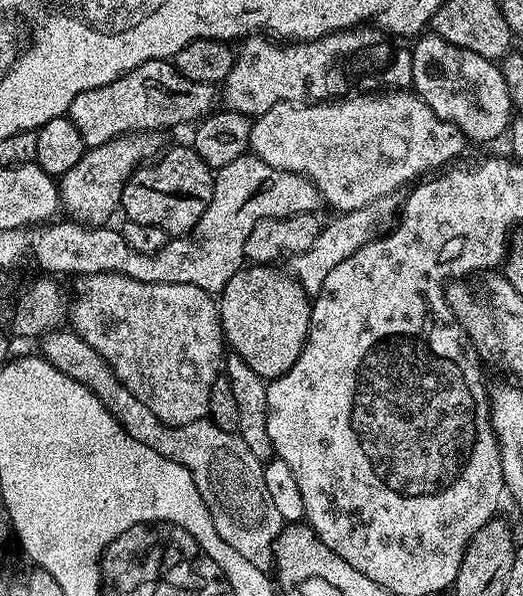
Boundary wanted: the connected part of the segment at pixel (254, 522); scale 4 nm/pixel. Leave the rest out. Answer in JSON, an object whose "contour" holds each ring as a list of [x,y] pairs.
{"contour":[[[70,329],[48,331],[42,340],[42,358],[53,365],[53,369],[61,369],[65,377],[73,377],[73,381],[81,381],[85,389],[89,389],[97,398],[119,403],[117,418],[127,432],[137,441],[149,445],[149,449],[157,449],[169,461],[177,461],[185,469],[189,469],[189,477],[193,477],[193,485],[197,485],[197,493],[201,493],[201,501],[209,509],[209,517],[213,517],[213,526],[221,533],[221,541],[225,545],[233,545],[245,561],[257,565],[257,569],[270,572],[275,563],[275,542],[279,534],[285,530],[281,513],[273,506],[273,497],[269,497],[269,488],[265,485],[264,464],[245,445],[243,436],[225,429],[217,429],[209,421],[190,423],[184,427],[165,425],[133,393],[115,389],[111,395],[113,376],[107,362],[79,334]]]}

